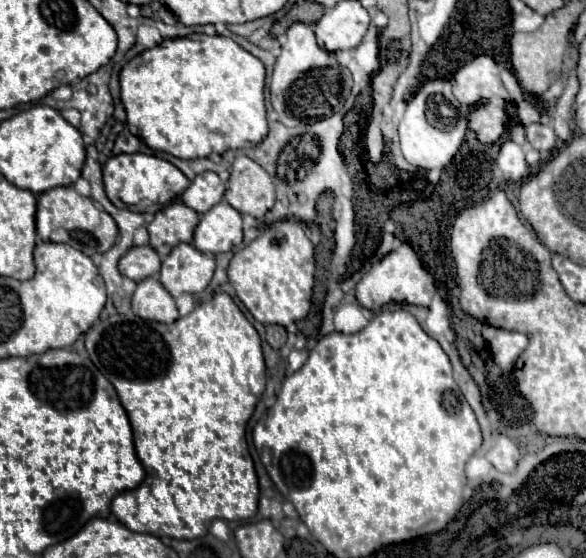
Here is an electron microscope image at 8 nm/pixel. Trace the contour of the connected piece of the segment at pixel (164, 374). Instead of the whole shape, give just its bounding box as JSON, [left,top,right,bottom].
[85,292,265,540]

